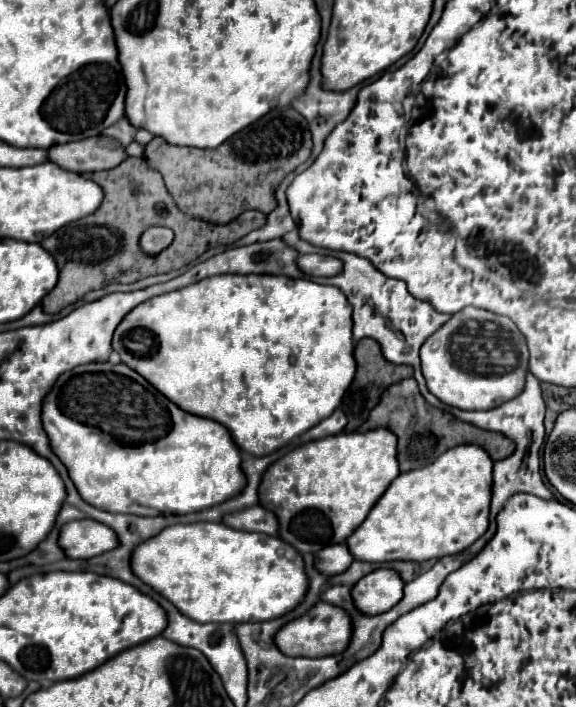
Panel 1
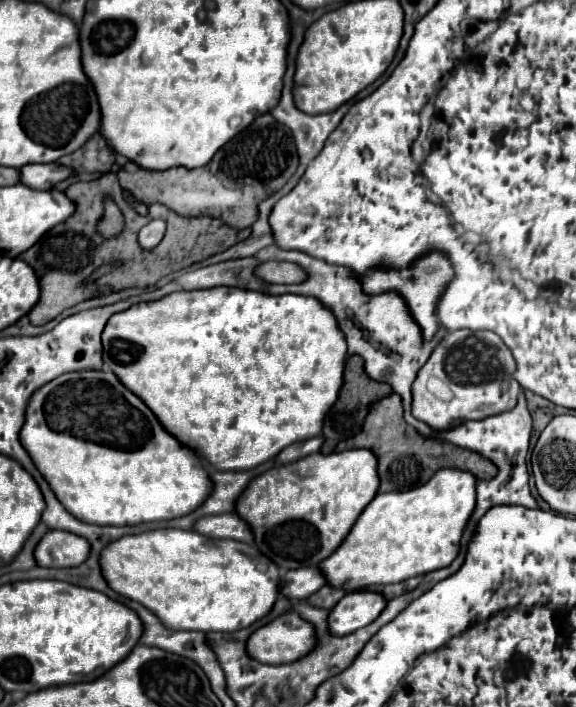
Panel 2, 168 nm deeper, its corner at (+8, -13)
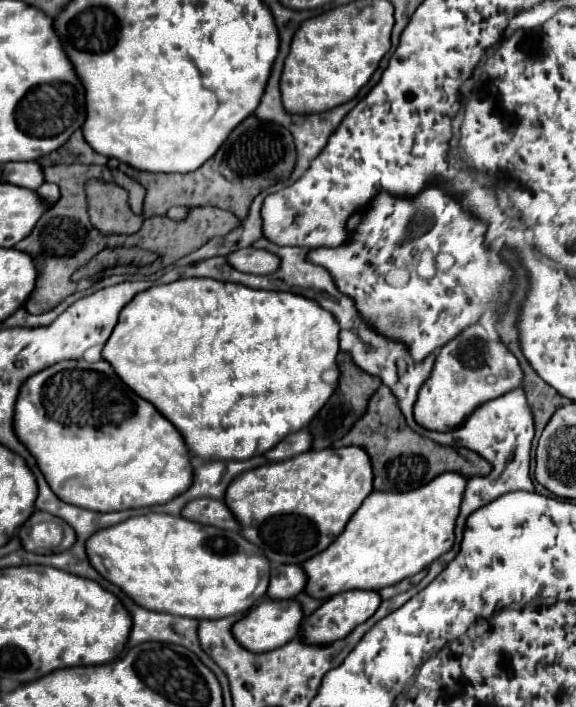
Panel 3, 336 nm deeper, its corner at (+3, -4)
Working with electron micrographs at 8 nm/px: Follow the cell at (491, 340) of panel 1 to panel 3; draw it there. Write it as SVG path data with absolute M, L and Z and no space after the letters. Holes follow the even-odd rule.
M481 324L469 326L455 340L451 340L447 346L443 346L439 350L439 356L435 360L435 368L431 372L431 380L427 380L423 384L423 388L419 390L419 396L415 402L415 422L419 426L423 426L427 430L435 430L435 432L453 430L467 420L467 414L471 414L471 410L475 410L483 402L489 402L491 398L497 398L501 394L507 394L507 392L519 388L521 382L523 382L523 372L519 368L519 362L501 344L499 336L487 332Z

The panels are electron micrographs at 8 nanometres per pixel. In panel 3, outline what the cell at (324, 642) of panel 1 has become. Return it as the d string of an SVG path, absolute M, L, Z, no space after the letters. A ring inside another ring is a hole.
M265 600L255 608L251 608L239 622L235 622L231 632L235 634L235 640L251 652L275 650L277 646L283 646L297 636L301 620L303 612L295 600Z

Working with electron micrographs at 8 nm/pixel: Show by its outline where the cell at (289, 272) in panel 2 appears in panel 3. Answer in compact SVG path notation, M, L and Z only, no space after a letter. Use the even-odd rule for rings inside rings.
M247 246L235 254L227 256L227 262L239 272L245 274L271 274L279 266L279 258L267 250L257 250L253 246Z

